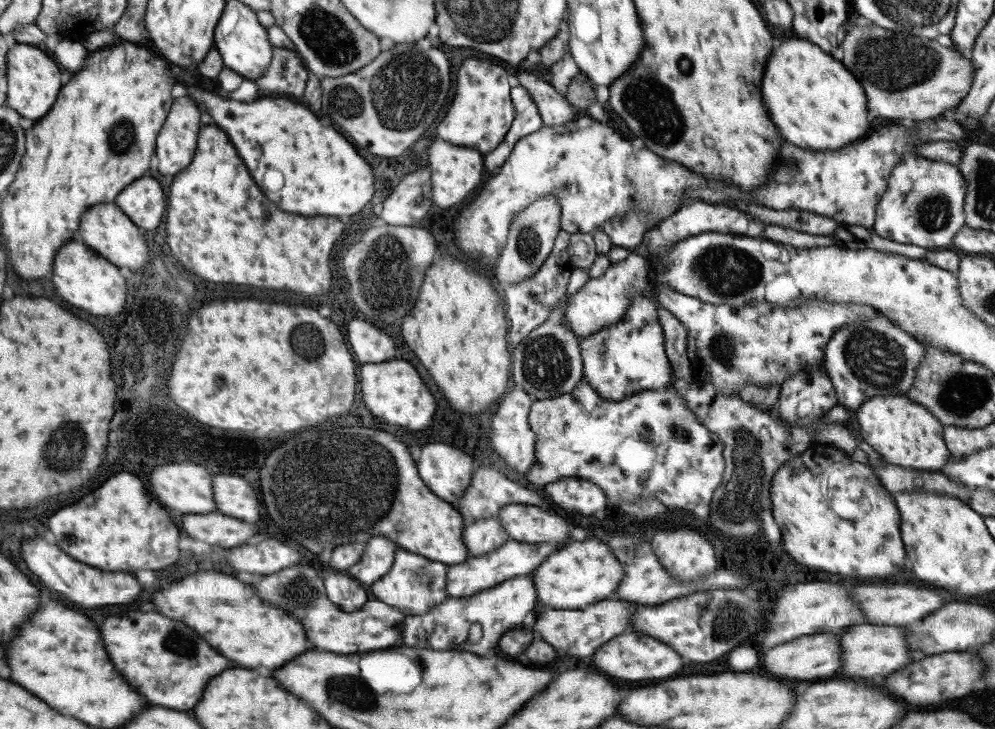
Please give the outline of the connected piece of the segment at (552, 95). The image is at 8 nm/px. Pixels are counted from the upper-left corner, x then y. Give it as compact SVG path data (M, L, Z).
M534 72L517 73L511 81L529 93L543 125L557 127L579 116L564 99L564 94L555 92L550 83L537 78Z

